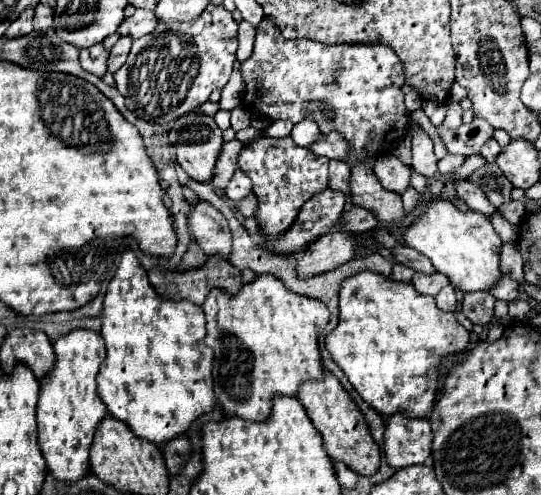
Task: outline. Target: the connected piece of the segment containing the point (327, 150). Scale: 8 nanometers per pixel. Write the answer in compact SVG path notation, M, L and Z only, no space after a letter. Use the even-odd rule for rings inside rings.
M336 131L334 133L328 133L328 135L322 135L322 139L318 139L312 147L310 147L312 153L316 155L324 155L328 159L338 159L338 161L346 161L348 155L350 155L350 143L338 135Z

